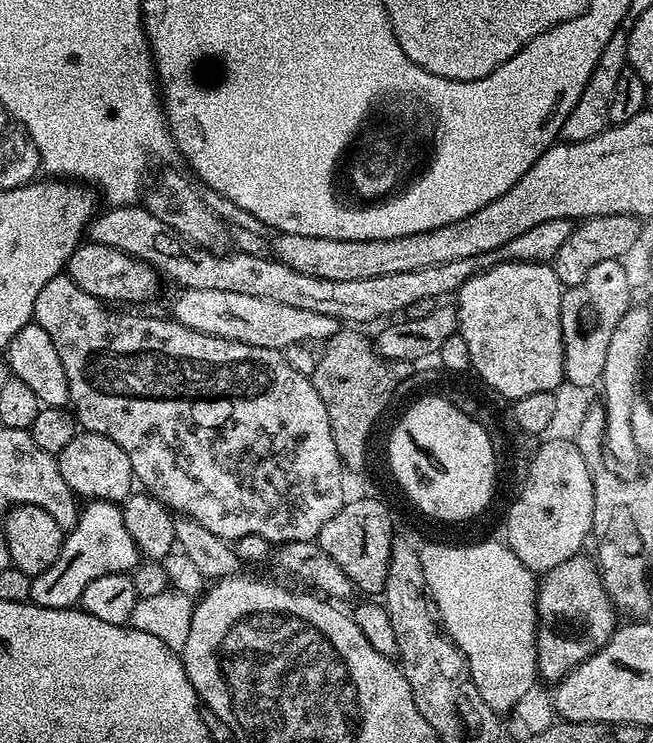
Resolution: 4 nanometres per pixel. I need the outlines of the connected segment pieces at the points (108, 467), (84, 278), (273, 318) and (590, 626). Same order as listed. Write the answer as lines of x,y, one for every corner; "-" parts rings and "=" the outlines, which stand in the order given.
81,431
66,446
66,450
59,452
58,459
62,478
66,478
66,486
70,486
70,490
85,501
123,502
134,491
134,477
130,458
126,458
126,450
102,434
=
91,242
81,243
74,254
68,259
66,275
75,284
82,286
86,294
105,302
117,300
117,305
144,304
156,296
156,291
162,285
162,277
156,269
146,262
126,254
122,250
114,250
110,246
102,246
=
186,288
177,293
170,312
171,319
202,334
242,342
246,346
287,350
292,344
326,342
342,327
341,321
326,314
310,314
310,310
282,306
282,302
270,302
270,298
253,298
250,294
230,294
230,290
193,288
=
584,554
571,556
560,566
554,566
539,577
536,590
536,671
541,681
559,682
567,672
572,672
602,646
606,646
606,642
618,627
617,609
603,588
597,565
589,557
588,560

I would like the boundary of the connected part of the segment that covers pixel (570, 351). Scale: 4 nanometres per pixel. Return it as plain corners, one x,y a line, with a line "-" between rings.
620,260
610,262
598,262
578,286
563,289
564,297
560,307
560,321
562,322
562,340
564,342
564,379
576,386
591,389
592,383
599,381
604,374
606,366
606,350
610,350
610,338
614,334
614,326
622,322
622,314
633,307
634,287
630,284

